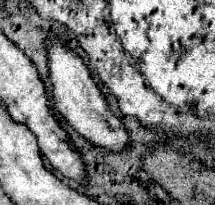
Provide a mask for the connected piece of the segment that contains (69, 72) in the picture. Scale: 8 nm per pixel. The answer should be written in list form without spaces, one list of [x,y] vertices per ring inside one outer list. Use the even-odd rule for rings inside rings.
[[[52,39],[46,43],[48,47],[48,67],[50,67],[50,77],[52,77],[52,85],[54,85],[54,103],[56,103],[56,111],[84,137],[88,139],[92,145],[112,151],[112,153],[122,153],[128,145],[130,145],[130,137],[128,131],[124,129],[124,123],[120,121],[120,117],[116,117],[110,107],[106,97],[102,95],[102,91],[98,89],[98,85],[94,83],[88,67],[82,63],[82,59],[72,53],[70,49],[66,49],[60,39]]]

